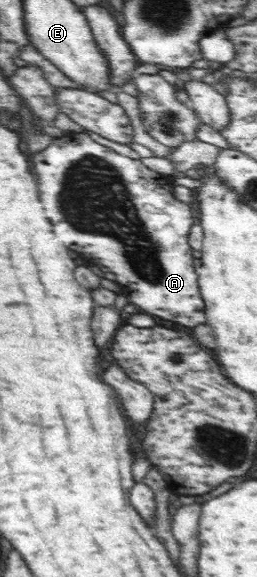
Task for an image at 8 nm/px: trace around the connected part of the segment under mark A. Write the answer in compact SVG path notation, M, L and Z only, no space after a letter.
M67 133L67 136L54 138L45 150L31 156L31 162L39 186L39 200L45 206L45 214L51 220L55 234L67 238L67 248L93 260L97 266L109 268L129 302L143 312L185 326L183 330L207 322L193 266L193 250L187 242L195 218L189 203L175 198L174 185L167 176L149 169L141 159L125 157L93 141L85 133Z

